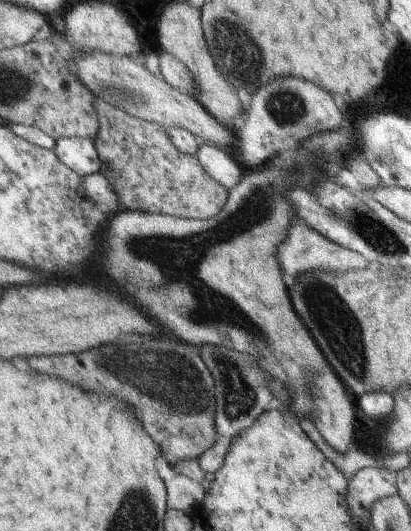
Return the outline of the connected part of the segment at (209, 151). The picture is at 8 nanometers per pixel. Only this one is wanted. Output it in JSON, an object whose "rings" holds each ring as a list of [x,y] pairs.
{"rings":[[[200,141],[196,156],[206,172],[227,190],[233,189],[233,186],[240,182],[243,167],[236,164],[236,160],[230,154],[220,150],[216,145]]]}

